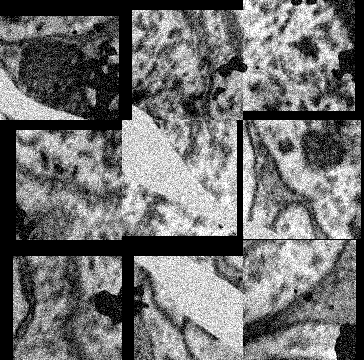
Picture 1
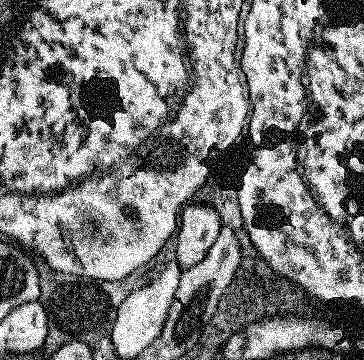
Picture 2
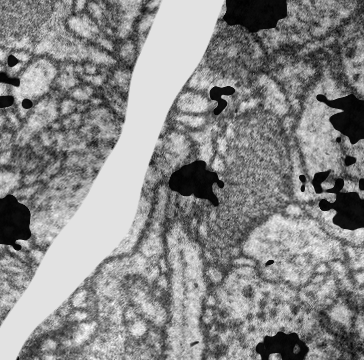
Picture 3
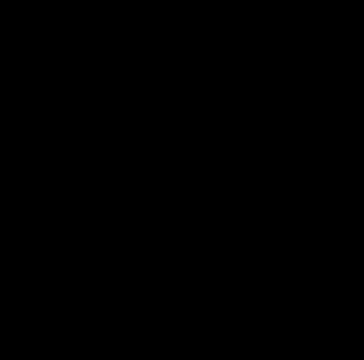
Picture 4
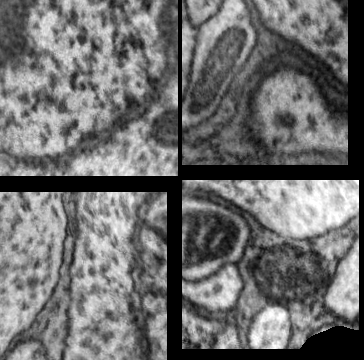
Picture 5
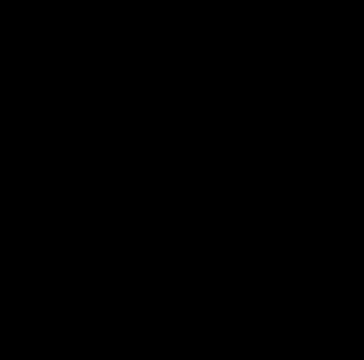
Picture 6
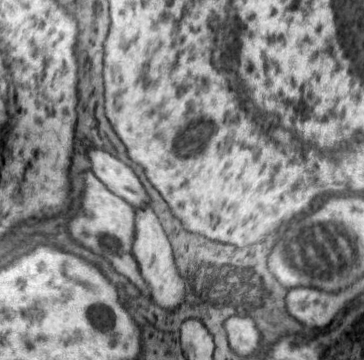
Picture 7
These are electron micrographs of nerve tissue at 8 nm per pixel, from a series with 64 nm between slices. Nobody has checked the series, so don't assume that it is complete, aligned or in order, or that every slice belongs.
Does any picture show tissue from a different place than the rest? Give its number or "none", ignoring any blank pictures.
3

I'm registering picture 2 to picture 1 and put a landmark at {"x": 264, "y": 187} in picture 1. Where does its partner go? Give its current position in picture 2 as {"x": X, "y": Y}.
{"x": 226, "y": 199}

